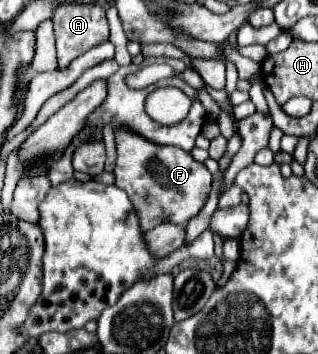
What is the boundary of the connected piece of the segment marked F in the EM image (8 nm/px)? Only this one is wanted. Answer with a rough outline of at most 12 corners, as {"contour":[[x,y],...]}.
{"contour":[[118,127],[114,185],[142,231],[186,225],[212,177],[178,147]]}

